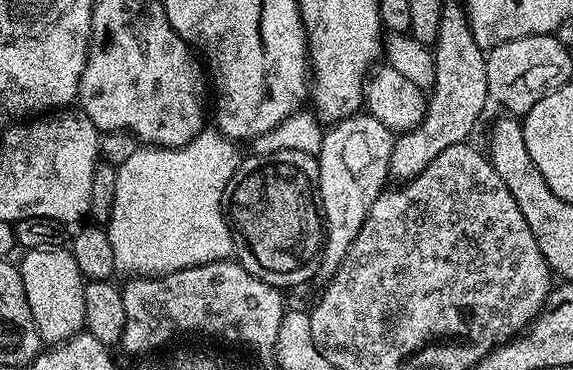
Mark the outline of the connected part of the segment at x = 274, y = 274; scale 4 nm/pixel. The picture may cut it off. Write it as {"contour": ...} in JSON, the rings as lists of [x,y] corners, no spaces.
{"contour":[[[279,150],[275,154],[263,154],[255,156],[246,155],[241,161],[241,165],[235,170],[231,182],[227,182],[225,187],[225,199],[223,201],[223,211],[225,222],[229,225],[233,235],[233,250],[236,263],[242,264],[255,278],[259,278],[264,284],[272,284],[273,287],[288,290],[292,284],[305,284],[314,275],[318,275],[319,268],[314,261],[320,257],[321,247],[325,245],[325,222],[321,215],[321,206],[317,199],[317,187],[319,186],[319,166],[316,155],[312,152],[300,152],[299,150]]]}

